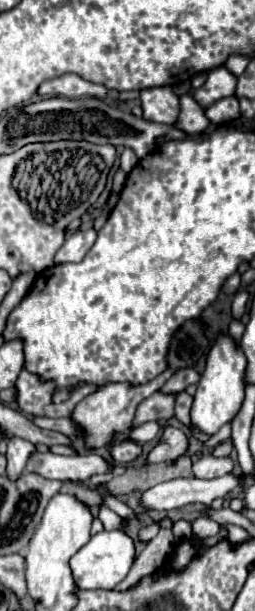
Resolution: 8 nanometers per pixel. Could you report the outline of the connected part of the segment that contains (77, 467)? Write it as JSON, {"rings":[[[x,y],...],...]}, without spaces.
{"rings":[[[33,454],[27,462],[27,472],[37,472],[49,480],[89,480],[95,474],[107,474],[113,466],[99,454],[87,456],[57,456],[57,454]]]}

